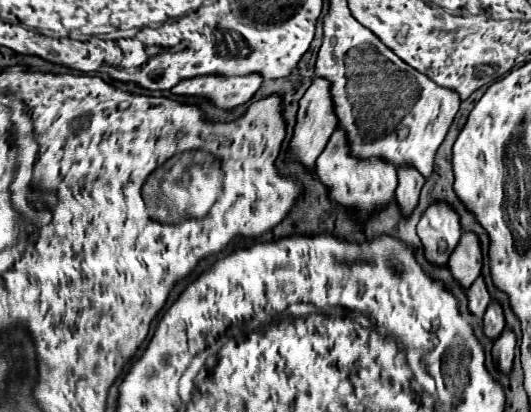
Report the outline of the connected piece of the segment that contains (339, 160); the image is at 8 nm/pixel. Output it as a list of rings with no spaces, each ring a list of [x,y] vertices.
[[[335,128],[335,132],[329,138],[329,144],[325,146],[325,150],[321,152],[319,160],[317,160],[317,172],[319,178],[329,186],[329,194],[335,202],[345,204],[345,206],[353,206],[359,210],[359,220],[367,220],[367,216],[377,210],[383,208],[395,194],[397,188],[397,168],[393,162],[375,156],[375,158],[357,158],[351,156],[349,152],[349,138],[345,128]]]

